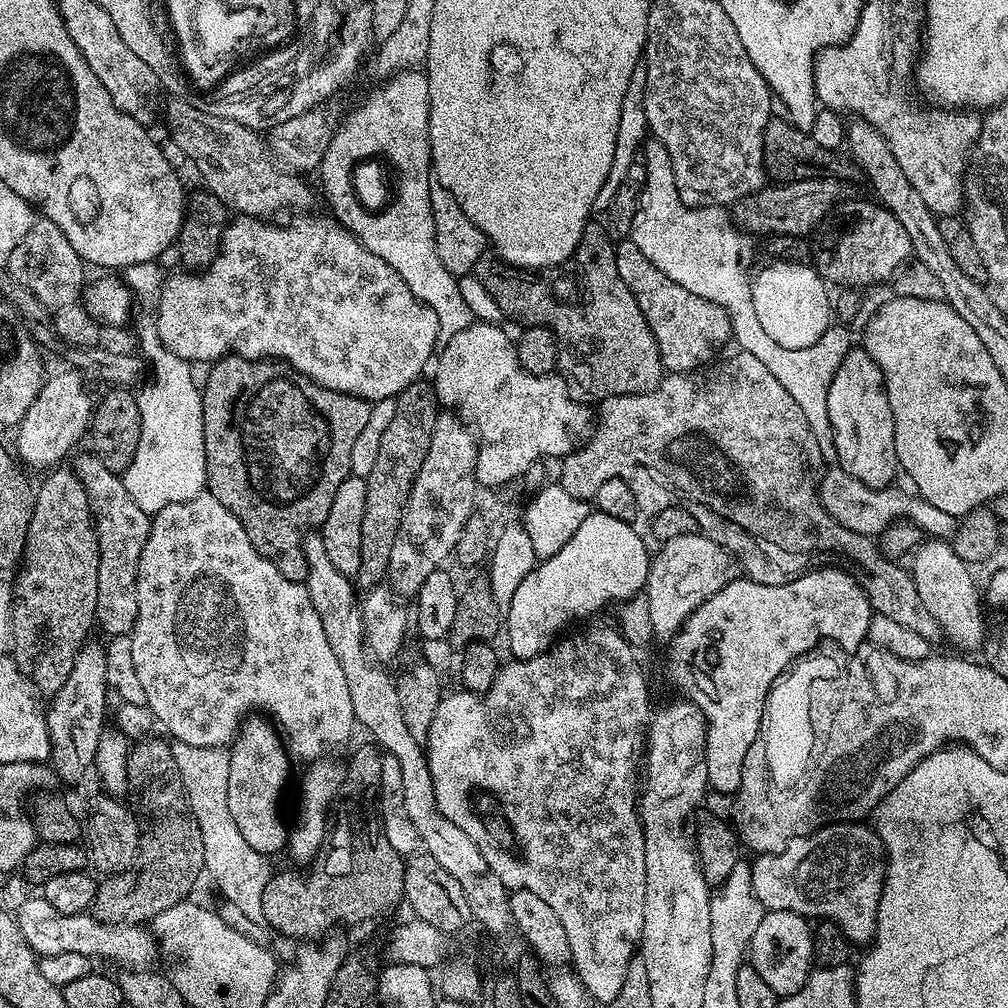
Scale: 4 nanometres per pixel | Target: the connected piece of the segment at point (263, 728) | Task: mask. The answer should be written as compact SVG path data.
M256 718L245 719L230 748L230 814L242 838L258 850L261 858L267 858L275 852L283 853L288 842L290 824L280 813L280 799L288 784L290 752L281 733L267 719L252 719Z

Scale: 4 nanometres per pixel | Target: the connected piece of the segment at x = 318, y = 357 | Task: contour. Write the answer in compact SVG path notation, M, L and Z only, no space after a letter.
M296 214L292 221L285 228L279 228L267 219L259 216L237 215L224 229L224 235L220 238L220 253L214 258L214 262L209 268L203 269L199 274L193 274L188 270L180 270L177 276L169 275L164 283L160 285L160 295L155 301L156 320L154 327L160 344L166 346L174 354L178 354L183 360L197 362L196 360L208 360L215 362L221 360L223 356L245 356L251 360L282 360L289 364L294 370L298 370L304 376L310 377L314 382L326 386L330 390L345 392L351 396L359 396L360 399L369 402L377 400L390 400L399 395L404 388L419 381L425 374L424 367L433 359L437 351L436 339L441 339L440 323L434 314L406 286L394 270L378 254L370 254L366 246L353 232L345 228L339 220L331 215L308 216L312 214Z

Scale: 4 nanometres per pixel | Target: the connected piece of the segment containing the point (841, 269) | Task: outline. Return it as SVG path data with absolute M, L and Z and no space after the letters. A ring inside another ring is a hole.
M879 203L856 204L840 220L840 237L833 244L824 244L816 252L814 267L829 285L845 284L848 288L868 288L871 284L891 281L913 255L909 235L906 234L894 214Z

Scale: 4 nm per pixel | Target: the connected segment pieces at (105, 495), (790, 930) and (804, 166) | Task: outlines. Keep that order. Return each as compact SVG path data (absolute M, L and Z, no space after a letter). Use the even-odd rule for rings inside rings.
M85 454L78 457L74 471L90 498L92 517L96 519L100 551L96 624L105 632L105 637L127 636L138 618L138 562L148 541L152 521L149 513L144 512L134 498L130 498L123 479L117 473L106 470L96 456Z
M765 911L758 930L754 932L750 949L750 962L762 974L762 979L770 985L777 997L793 996L808 981L814 971L812 954L813 929L809 921L797 912Z
M773 118L769 120L764 131L762 142L764 151L764 170L773 181L789 184L803 180L818 180L829 174L835 180L849 182L848 180L861 179L862 173L859 165L852 156L843 151L824 149L818 142L812 140L807 131L801 130L787 119Z

